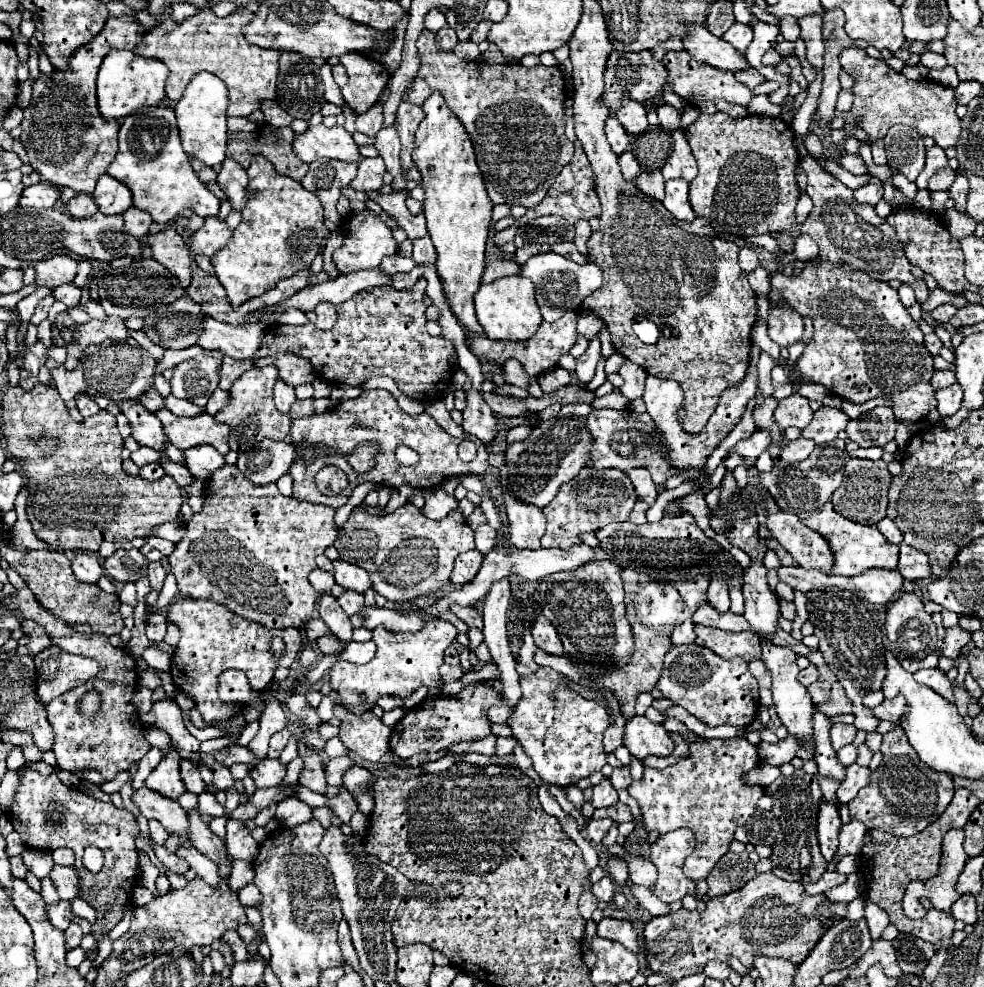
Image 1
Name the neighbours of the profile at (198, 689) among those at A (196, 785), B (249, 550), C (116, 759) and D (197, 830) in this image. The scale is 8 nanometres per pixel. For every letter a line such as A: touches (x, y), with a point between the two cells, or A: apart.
A: apart
B: touches (241, 615)
C: apart
D: apart

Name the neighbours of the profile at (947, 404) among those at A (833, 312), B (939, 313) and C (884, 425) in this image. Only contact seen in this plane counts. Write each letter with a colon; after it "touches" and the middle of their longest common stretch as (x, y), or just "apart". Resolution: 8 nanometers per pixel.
A: touches (935, 399)
B: apart
C: apart

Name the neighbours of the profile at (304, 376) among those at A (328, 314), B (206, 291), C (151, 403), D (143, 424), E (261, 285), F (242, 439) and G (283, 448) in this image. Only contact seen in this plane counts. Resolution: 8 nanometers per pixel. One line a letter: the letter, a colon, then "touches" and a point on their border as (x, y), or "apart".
A: apart
B: apart
C: apart
D: apart
E: apart
F: touches (269, 365)
G: apart

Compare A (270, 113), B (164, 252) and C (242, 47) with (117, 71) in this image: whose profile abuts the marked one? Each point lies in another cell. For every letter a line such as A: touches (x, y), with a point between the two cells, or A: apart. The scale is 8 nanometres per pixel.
A: apart
B: apart
C: touches (160, 61)

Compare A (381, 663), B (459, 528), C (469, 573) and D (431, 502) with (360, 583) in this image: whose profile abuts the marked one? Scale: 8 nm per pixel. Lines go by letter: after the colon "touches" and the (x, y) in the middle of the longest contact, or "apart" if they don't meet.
A: apart
B: touches (360, 567)
C: apart
D: apart

